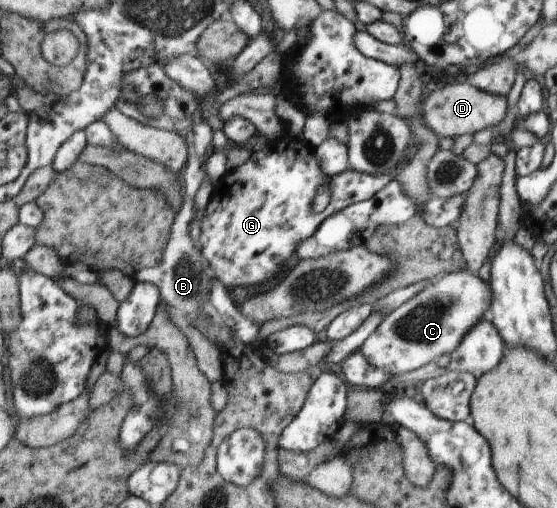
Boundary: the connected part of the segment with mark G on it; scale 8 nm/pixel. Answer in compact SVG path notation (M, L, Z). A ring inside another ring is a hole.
M288 134L276 137L266 149L253 152L251 158L233 171L228 171L216 186L214 186L212 199L202 223L202 237L198 244L202 254L206 257L216 277L226 285L228 292L236 287L250 287L260 285L264 281L274 279L282 265L298 251L300 241L306 241L318 232L322 223L333 214L343 211L359 202L373 199L388 183L396 179L397 172L391 174L370 175L347 170L340 175L326 175L318 161L317 149L306 143L304 137L293 137ZM328 187L332 191L330 205L318 213L314 209L314 199L318 191Z

